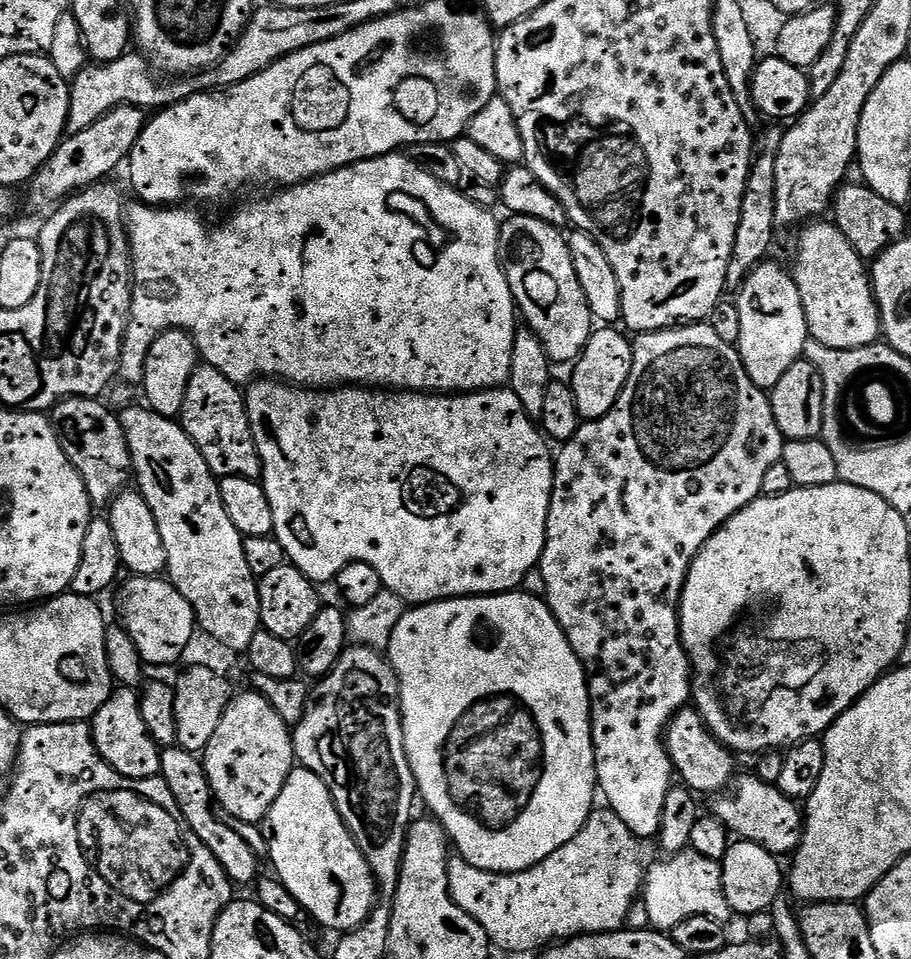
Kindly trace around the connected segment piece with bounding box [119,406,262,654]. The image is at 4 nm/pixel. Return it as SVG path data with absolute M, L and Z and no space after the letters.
M147 406L141 408L128 408L125 412L119 413L120 425L126 434L126 442L128 443L128 452L132 455L132 472L134 473L134 484L138 489L144 501L150 506L150 510L154 514L154 522L158 522L158 534L162 534L162 546L166 546L166 569L167 579L182 594L182 598L186 598L186 602L190 602L190 606L196 615L196 623L201 633L205 632L212 640L217 640L224 648L229 648L229 653L240 652L247 653L250 641L254 638L256 632L261 631L260 622L260 586L258 577L250 570L250 566L246 566L246 554L244 553L244 537L240 535L240 531L234 526L234 522L230 522L230 518L226 515L226 506L222 506L222 498L220 497L220 480L210 470L210 466L206 466L206 458L202 458L202 454L194 446L194 442L184 429L180 427L175 419L163 416L152 411Z

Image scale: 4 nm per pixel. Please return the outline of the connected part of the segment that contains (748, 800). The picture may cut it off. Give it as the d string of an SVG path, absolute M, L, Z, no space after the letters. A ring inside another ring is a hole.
M748 774L735 781L733 796L724 794L714 808L716 817L728 827L729 833L741 840L749 840L766 850L770 850L778 858L795 853L804 837L805 813L797 801L792 800L774 784L762 782L754 774Z

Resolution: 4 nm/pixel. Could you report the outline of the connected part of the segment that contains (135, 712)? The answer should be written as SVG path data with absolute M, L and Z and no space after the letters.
M117 687L107 702L97 710L90 721L92 737L96 743L98 754L118 774L131 780L150 780L160 776L161 749L152 741L152 733L148 731L144 715L140 709L141 697L131 688Z

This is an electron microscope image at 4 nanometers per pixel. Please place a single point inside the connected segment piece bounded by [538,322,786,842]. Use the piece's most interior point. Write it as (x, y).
(636, 495)

